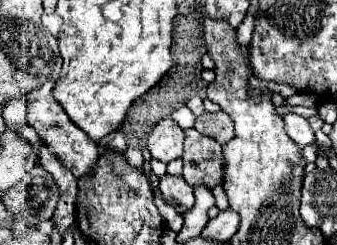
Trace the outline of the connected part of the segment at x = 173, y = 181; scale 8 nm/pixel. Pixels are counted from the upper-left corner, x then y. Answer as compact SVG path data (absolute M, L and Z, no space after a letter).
M165 175L161 179L161 193L165 197L165 201L173 201L173 205L177 207L183 207L185 211L191 211L193 209L193 187L185 183L183 177L171 177L171 175Z

